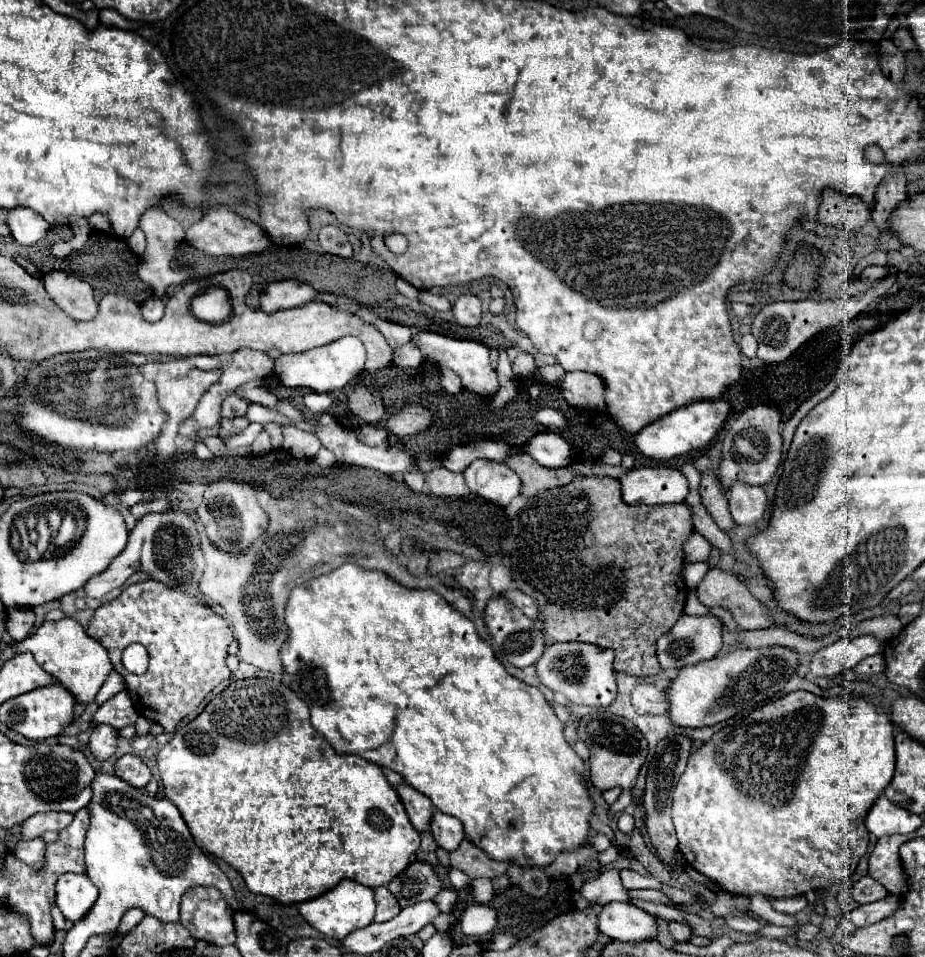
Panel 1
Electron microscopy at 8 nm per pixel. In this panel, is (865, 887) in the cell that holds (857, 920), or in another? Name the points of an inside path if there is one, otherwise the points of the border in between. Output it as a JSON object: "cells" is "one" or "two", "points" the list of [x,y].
{"cells":"two","points":[[859,905],[871,904],[886,899],[886,896],[889,896],[889,894]]}

